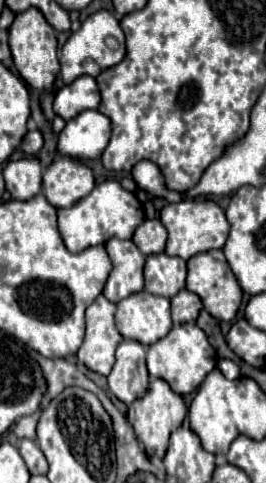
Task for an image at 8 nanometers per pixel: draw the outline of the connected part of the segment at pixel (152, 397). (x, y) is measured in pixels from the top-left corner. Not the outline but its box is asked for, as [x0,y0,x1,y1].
[127,379,187,457]

